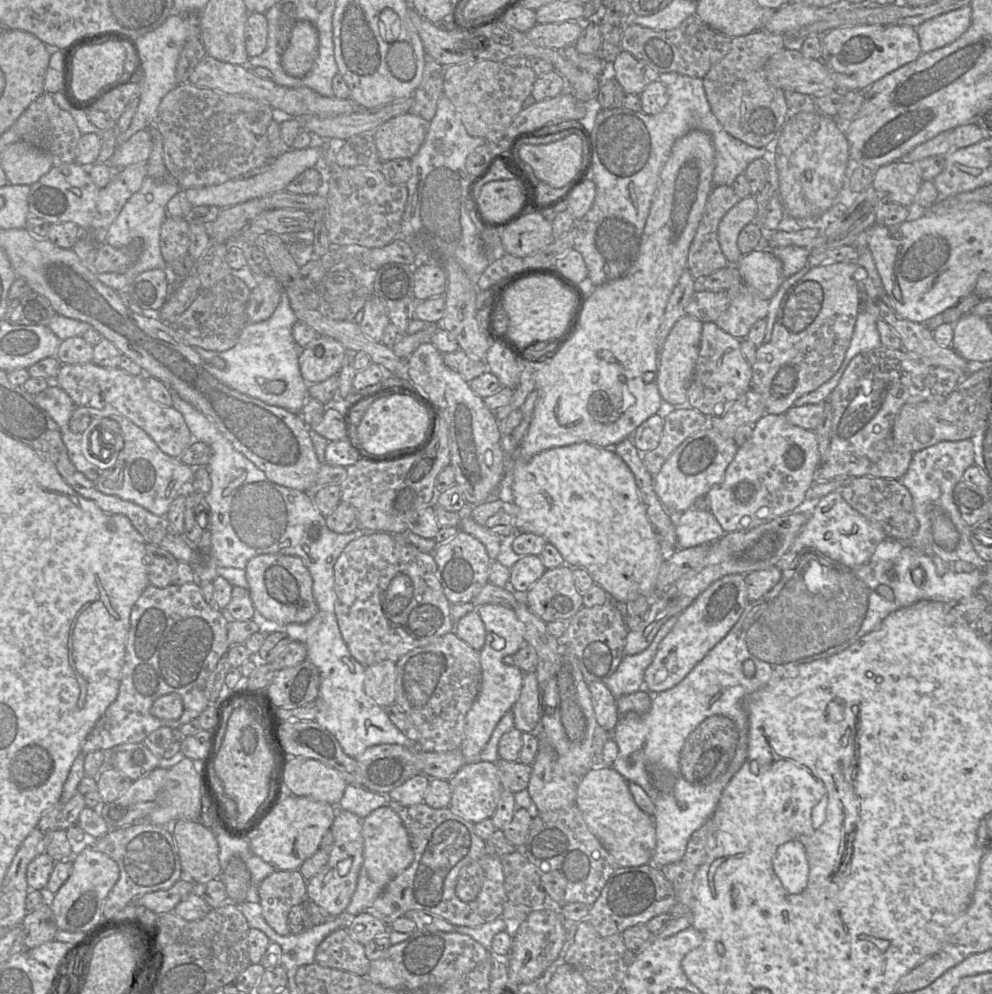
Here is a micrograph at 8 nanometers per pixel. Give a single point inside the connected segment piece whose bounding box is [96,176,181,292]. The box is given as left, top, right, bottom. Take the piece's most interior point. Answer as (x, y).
(142, 216)

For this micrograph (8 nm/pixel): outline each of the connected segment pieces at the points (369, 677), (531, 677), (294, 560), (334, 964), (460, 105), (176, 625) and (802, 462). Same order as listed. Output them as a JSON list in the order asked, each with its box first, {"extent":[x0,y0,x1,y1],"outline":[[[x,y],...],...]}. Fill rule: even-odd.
[{"extent":[364,660,397,707],"outline":[[[383,660],[365,668],[364,690],[379,706],[386,707],[396,700],[397,666]]]},{"extent":[511,671,540,733],"outline":[[[535,671],[524,672],[521,693],[511,710],[514,728],[532,733],[540,722],[540,686]]]},{"extent":[245,554,317,628],"outline":[[[260,554],[248,561],[245,572],[256,614],[266,620],[284,628],[289,623],[306,623],[317,613],[313,579],[299,556]]]},{"extent":[315,928,370,977],"outline":[[[347,928],[335,930],[320,943],[316,949],[315,962],[361,977],[367,976],[370,967],[364,945],[352,940]]]},{"extent":[443,56,536,143],"outline":[[[524,56],[463,62],[446,67],[443,94],[455,106],[469,135],[493,143],[505,137],[512,121],[522,110],[524,100],[531,95],[536,78]]]},{"extent":[81,581,230,752],"outline":[[[197,581],[183,585],[171,584],[166,588],[158,588],[149,584],[131,611],[130,630],[117,698],[108,706],[89,733],[82,745],[81,752],[111,751],[121,744],[143,743],[143,740],[150,733],[161,727],[179,729],[183,724],[198,718],[210,705],[205,696],[207,679],[214,671],[220,658],[226,655],[230,648],[227,637],[228,623],[222,611],[213,609],[206,603]],[[170,693],[178,694],[182,698],[182,716],[177,720],[160,720],[154,717],[150,711],[153,702]]]},{"extent":[706,413,820,533],"outline":[[[766,413],[754,424],[751,438],[738,448],[723,480],[706,494],[710,500],[709,511],[726,533],[750,530],[796,510],[809,511],[804,502],[809,498],[809,490],[816,481],[819,465],[820,455],[814,431],[792,425],[785,414]]]}]

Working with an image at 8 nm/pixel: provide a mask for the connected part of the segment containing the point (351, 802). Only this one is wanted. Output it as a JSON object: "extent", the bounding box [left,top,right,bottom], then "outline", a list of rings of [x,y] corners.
{"extent":[338,784,391,819],"outline":[[[347,784],[338,807],[364,819],[375,809],[386,806],[388,801],[391,801],[388,794],[381,794],[361,786]]]}

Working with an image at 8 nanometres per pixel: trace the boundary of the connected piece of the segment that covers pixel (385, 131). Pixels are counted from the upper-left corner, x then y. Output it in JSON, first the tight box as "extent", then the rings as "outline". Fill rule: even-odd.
{"extent":[372,111,428,160],"outline":[[[410,111],[381,124],[372,133],[380,160],[411,160],[425,141],[428,123]]]}

